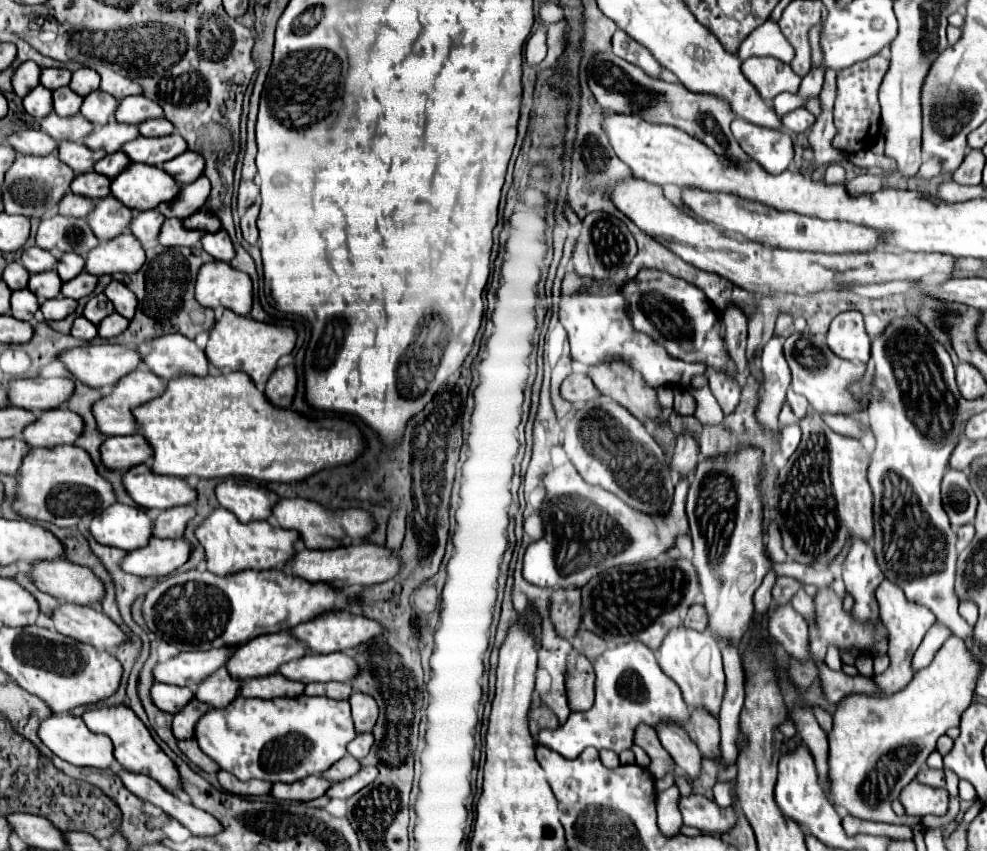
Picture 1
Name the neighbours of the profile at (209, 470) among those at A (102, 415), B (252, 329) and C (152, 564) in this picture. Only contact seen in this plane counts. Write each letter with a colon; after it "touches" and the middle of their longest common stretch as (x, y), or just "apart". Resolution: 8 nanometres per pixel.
A: touches (143, 404)
B: touches (243, 372)
C: apart

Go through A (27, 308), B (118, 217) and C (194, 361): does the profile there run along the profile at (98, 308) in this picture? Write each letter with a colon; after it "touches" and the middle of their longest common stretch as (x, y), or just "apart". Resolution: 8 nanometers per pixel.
A: apart
B: apart
C: apart

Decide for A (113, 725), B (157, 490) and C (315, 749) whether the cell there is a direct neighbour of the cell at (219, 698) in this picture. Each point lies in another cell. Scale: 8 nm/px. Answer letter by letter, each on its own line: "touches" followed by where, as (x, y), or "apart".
A: apart
B: apart
C: touches (228, 704)

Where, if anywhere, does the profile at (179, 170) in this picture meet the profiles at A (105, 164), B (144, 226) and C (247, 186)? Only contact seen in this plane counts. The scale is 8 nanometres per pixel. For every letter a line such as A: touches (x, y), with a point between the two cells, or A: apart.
A: apart
B: apart
C: apart

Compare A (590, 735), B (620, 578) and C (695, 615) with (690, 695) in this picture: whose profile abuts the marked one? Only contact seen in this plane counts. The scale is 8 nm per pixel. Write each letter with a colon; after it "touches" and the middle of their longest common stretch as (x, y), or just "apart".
A: touches (682, 698)
B: touches (667, 634)
C: touches (693, 629)

